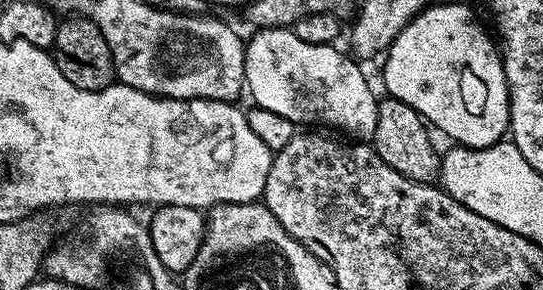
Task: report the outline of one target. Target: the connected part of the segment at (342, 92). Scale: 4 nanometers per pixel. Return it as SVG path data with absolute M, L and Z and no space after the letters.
M261 27L253 35L256 36L247 40L244 52L244 86L247 94L252 94L255 106L270 109L270 113L278 113L297 125L321 123L321 128L337 127L353 140L371 140L378 95L372 92L355 58L335 51L337 48L332 45L306 45L286 27Z

